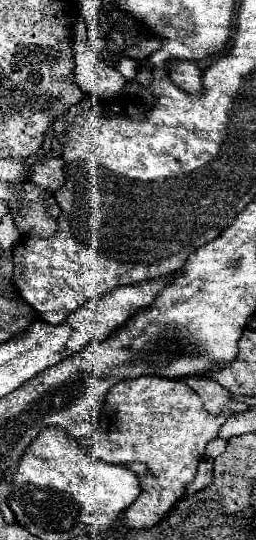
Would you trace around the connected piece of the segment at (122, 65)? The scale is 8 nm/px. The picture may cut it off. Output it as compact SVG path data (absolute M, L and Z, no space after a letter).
M124 57L124 59L120 59L120 63L116 65L116 69L126 77L128 83L132 83L132 81L136 81L136 75L138 69L140 69L140 65L142 65L140 61L130 59L130 57Z

